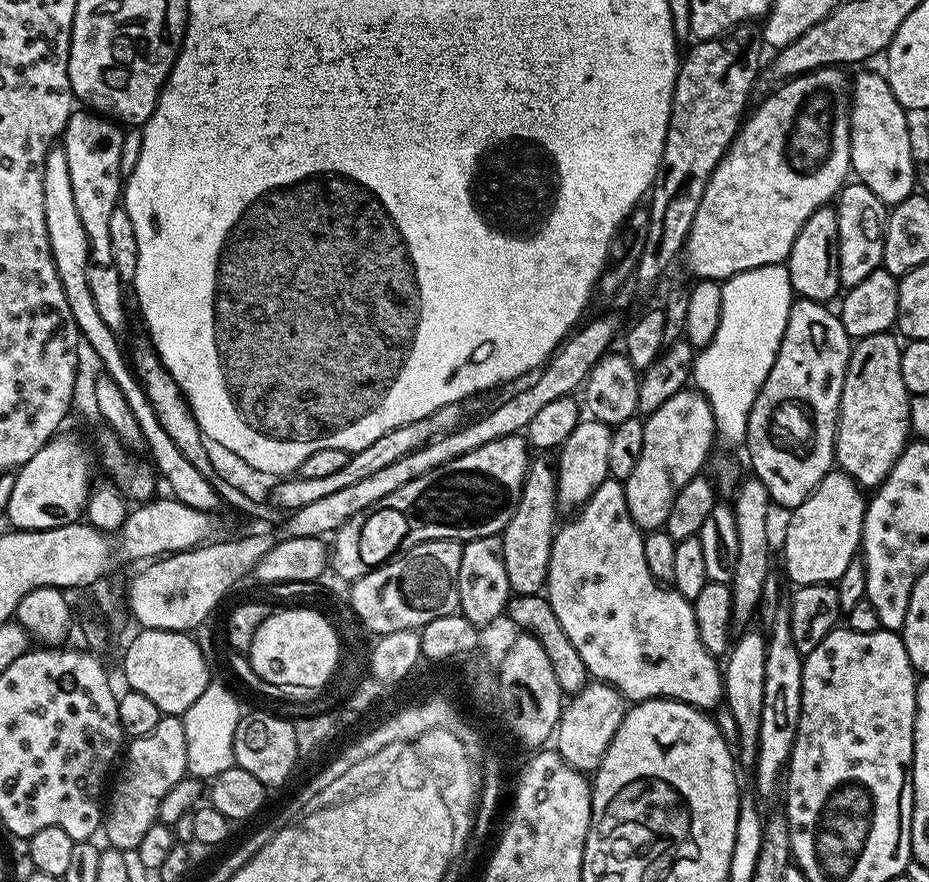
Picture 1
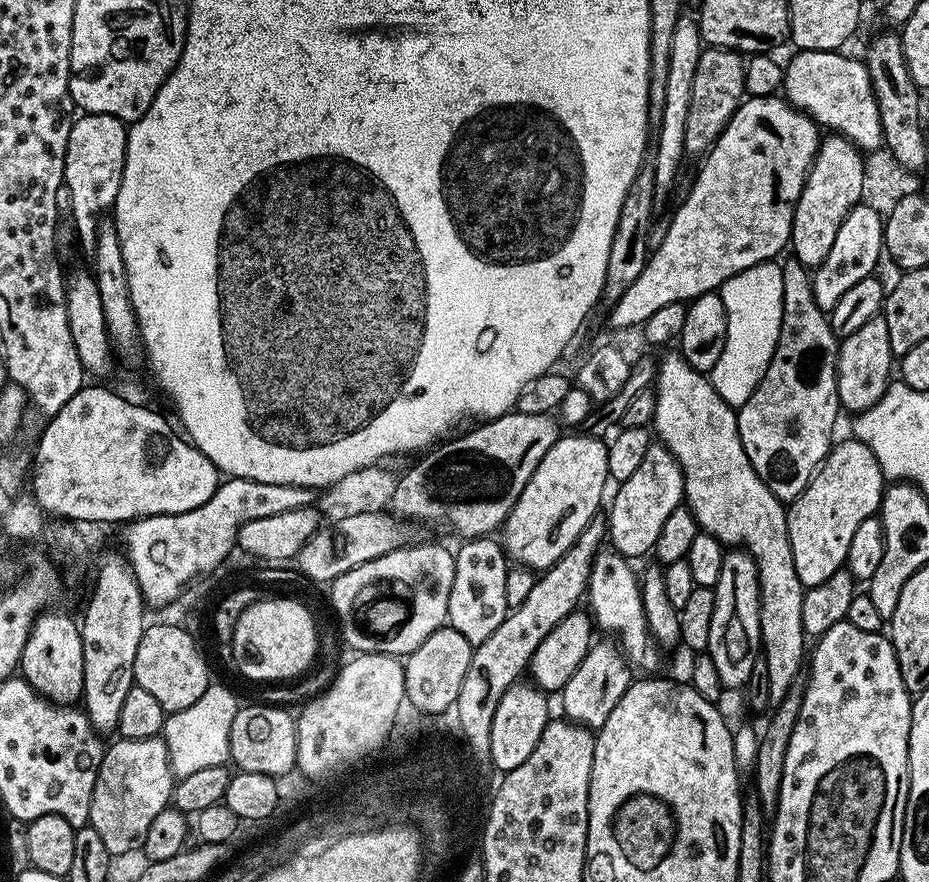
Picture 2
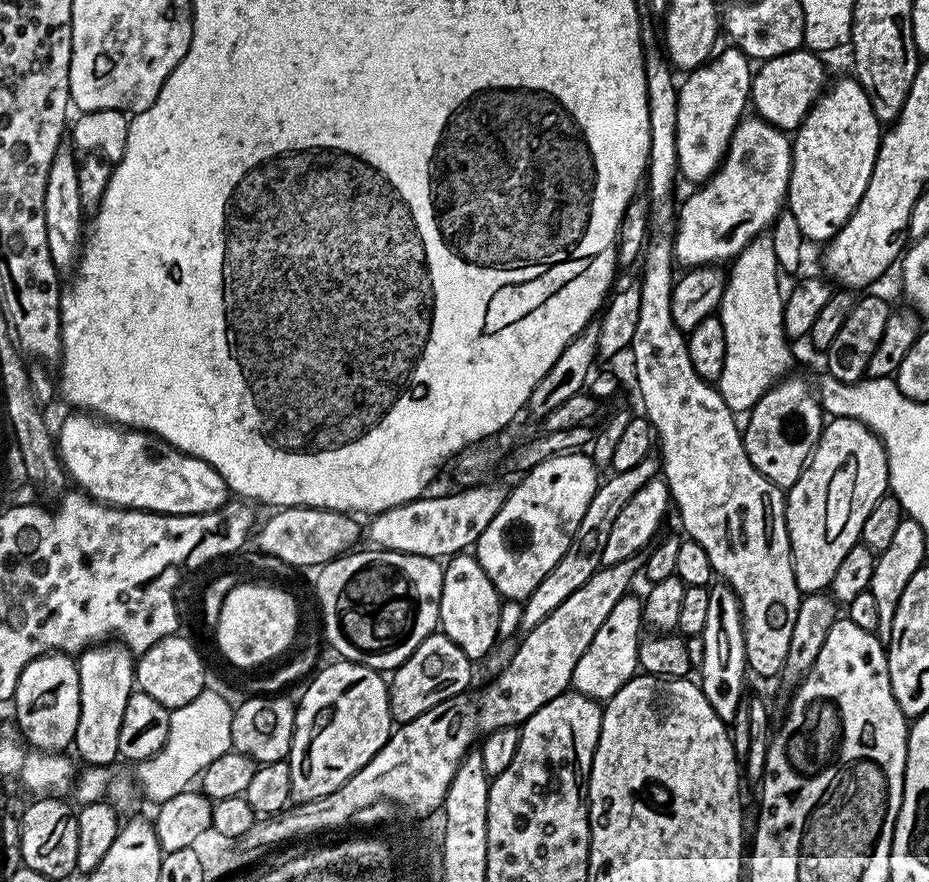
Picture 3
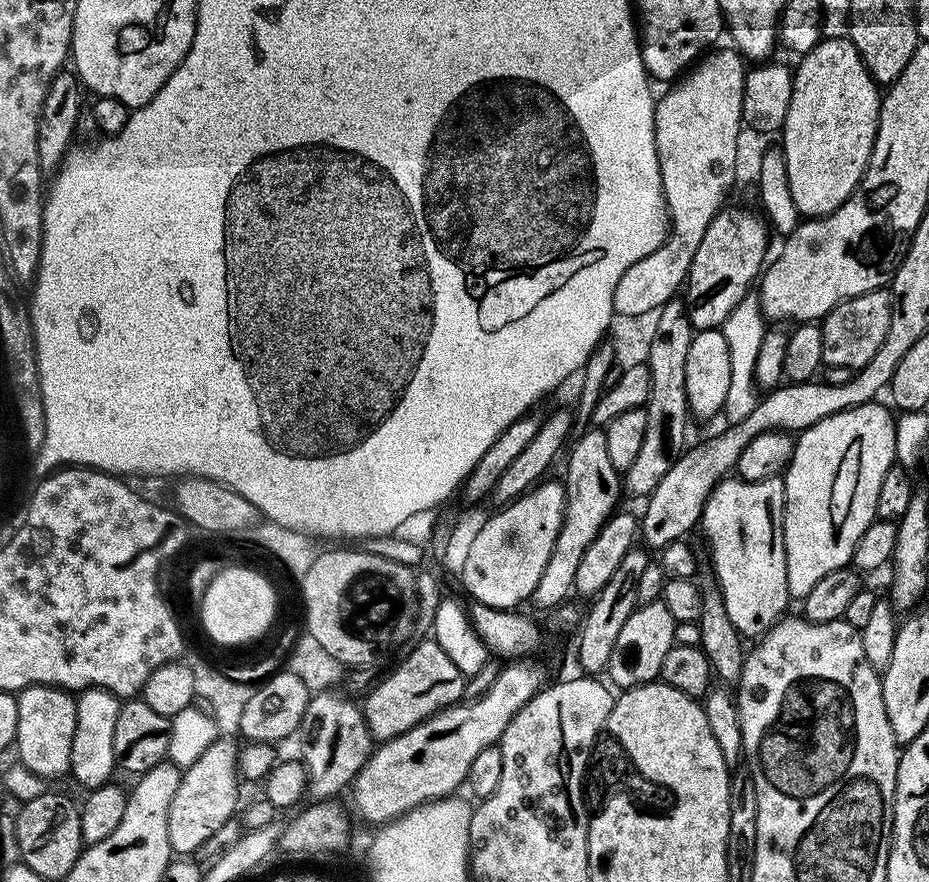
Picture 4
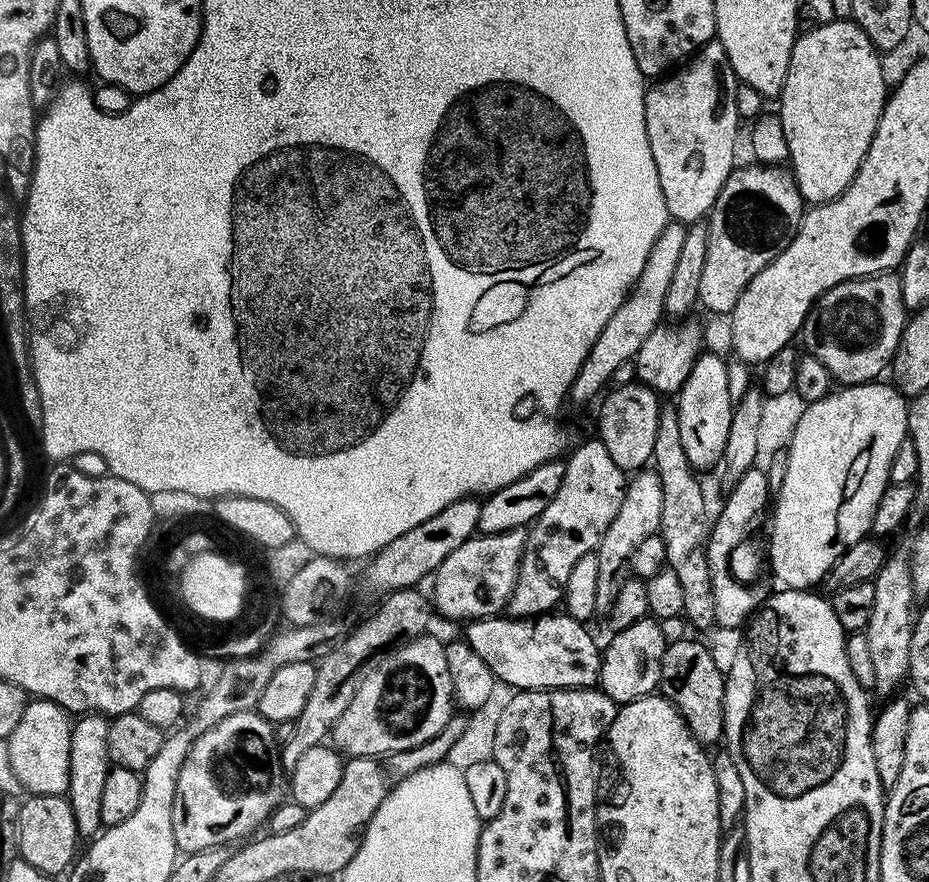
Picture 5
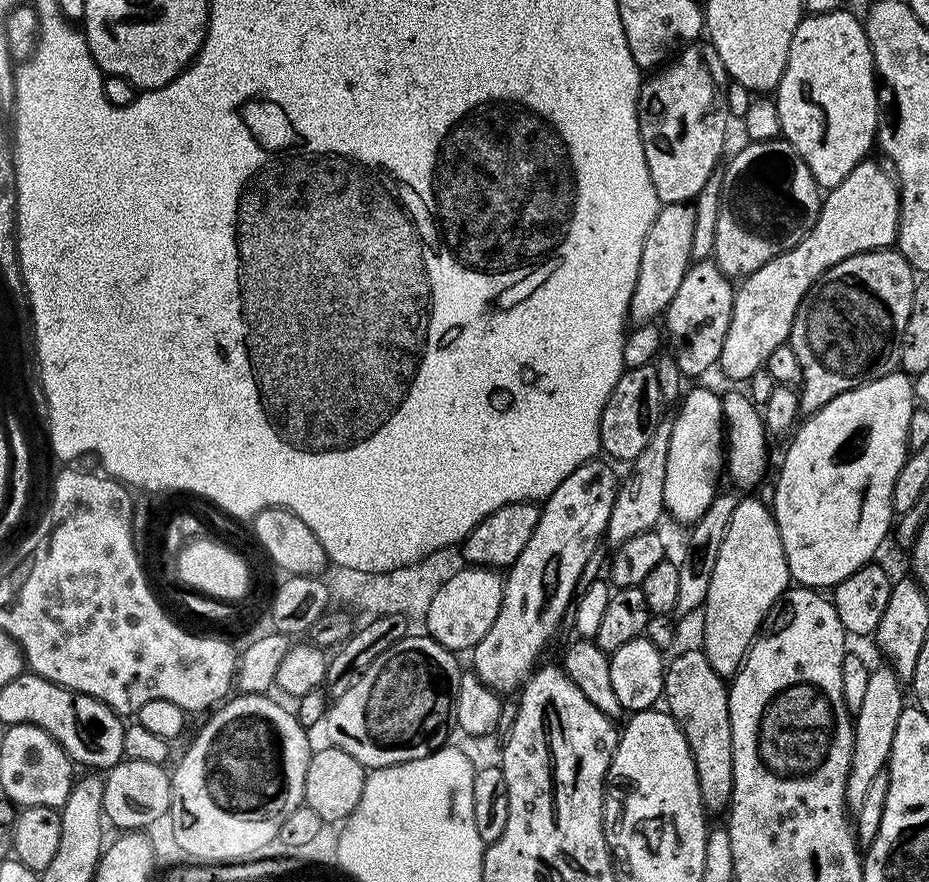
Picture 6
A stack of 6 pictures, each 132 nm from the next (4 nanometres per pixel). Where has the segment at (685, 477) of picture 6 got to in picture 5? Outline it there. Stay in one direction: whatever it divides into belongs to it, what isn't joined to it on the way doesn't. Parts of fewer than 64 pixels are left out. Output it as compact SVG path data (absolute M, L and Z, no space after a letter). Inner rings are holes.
M701 354L690 370L690 378L680 388L680 402L675 405L678 426L681 428L682 448L693 469L719 465L724 455L726 434L730 434L730 422L734 407L734 395L728 385L728 368L720 356Z

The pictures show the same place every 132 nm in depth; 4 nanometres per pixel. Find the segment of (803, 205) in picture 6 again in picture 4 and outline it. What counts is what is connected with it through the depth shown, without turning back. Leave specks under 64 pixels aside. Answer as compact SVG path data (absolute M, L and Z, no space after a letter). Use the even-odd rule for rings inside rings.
M725 206L710 222L706 238L702 238L698 254L694 254L686 291L682 296L693 329L720 328L726 318L730 318L734 306L738 306L738 302L742 302L742 298L753 291L766 264L764 255L768 252L769 229L765 221L757 216L744 208Z

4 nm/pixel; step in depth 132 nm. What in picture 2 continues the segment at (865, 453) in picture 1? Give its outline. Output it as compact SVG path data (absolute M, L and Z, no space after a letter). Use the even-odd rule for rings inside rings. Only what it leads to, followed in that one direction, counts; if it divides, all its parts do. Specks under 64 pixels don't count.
M883 315L870 318L854 334L839 341L836 354L836 385L841 409L849 413L864 412L883 397L894 376L894 357L890 350L890 330Z

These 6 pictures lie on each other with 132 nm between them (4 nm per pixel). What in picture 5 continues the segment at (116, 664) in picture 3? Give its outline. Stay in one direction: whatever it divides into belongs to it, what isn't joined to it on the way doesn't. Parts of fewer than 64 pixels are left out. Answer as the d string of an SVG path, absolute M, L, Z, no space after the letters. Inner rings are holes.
M84 714L73 723L70 738L70 782L67 798L74 812L77 833L93 837L101 829L102 790L106 774L114 767L110 758L110 730L108 720L99 714Z

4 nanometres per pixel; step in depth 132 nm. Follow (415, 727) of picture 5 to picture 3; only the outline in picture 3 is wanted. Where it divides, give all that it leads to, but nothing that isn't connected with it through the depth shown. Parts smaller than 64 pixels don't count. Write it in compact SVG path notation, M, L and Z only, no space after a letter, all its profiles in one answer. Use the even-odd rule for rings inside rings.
M437 630L432 635L427 636L416 647L414 654L410 654L410 658L406 658L406 662L402 662L402 666L398 666L391 673L388 701L390 702L393 721L405 724L418 718L418 714L426 714L426 710L430 710L450 698L465 695L469 691L468 683L472 680L472 668L474 668L473 661L468 660L466 654L462 654L462 650L458 650L458 646L454 646L454 642L450 642L450 638L445 636L443 632Z

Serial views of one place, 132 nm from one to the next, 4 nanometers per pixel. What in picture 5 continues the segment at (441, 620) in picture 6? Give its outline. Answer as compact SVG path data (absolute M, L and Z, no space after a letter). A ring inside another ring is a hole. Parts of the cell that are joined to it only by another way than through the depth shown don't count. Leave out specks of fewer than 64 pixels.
M523 531L503 532L502 534L492 534L481 536L479 534L471 540L462 542L442 566L434 573L436 585L430 589L431 599L434 601L434 608L437 613L449 616L452 620L462 620L469 622L481 620L484 617L499 617L508 607L508 600L514 594L516 583L520 578L521 565L524 562L526 553L526 536Z

